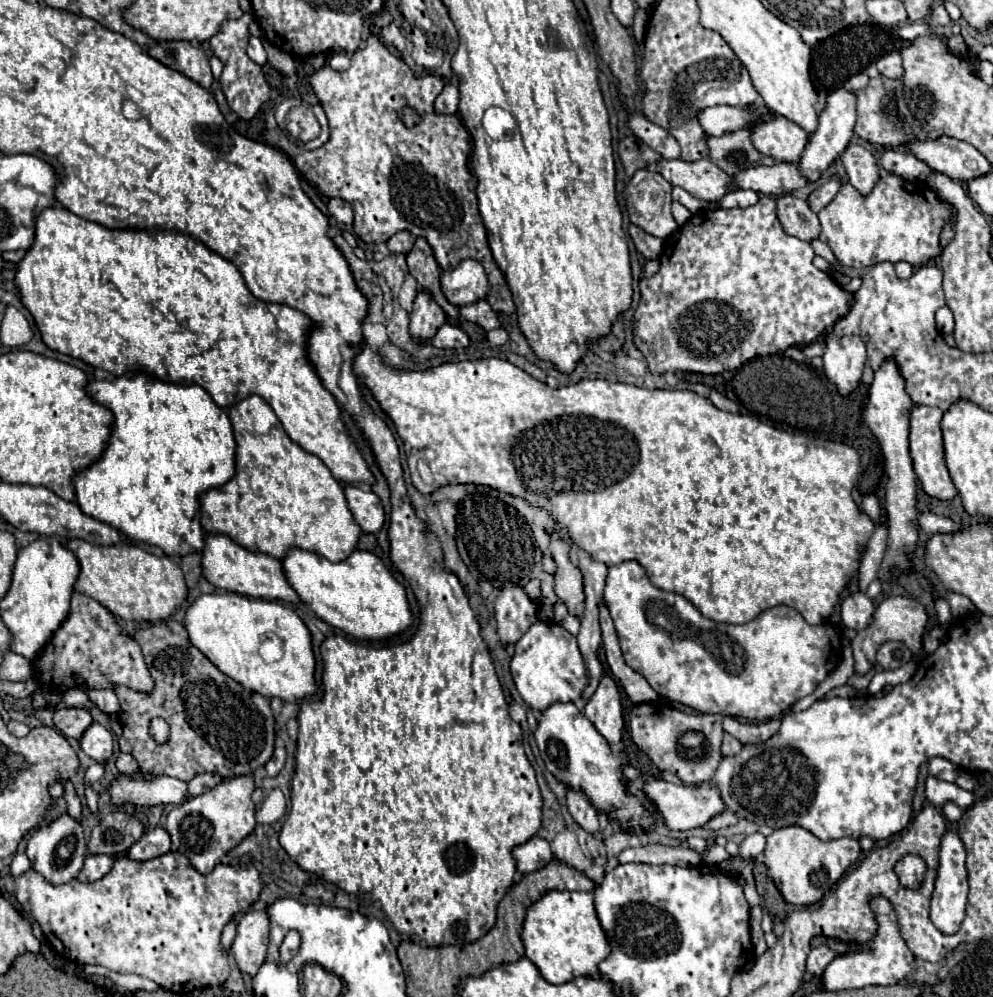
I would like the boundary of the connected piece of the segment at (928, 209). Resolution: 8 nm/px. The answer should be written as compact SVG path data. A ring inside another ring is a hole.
M890 173L876 183L870 195L860 195L850 183L844 183L838 195L834 197L834 201L828 203L828 207L818 213L818 219L822 225L818 239L824 241L832 249L836 259L846 267L864 269L882 261L890 261L890 263L908 261L910 265L920 267L942 253L938 235L942 227L950 221L950 207L946 203L940 203L934 191L926 183L910 183Z

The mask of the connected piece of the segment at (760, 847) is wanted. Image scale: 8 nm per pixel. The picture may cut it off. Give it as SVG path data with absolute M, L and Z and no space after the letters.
M752 833L744 839L742 843L742 849L738 851L738 857L742 859L748 859L748 857L756 857L764 851L764 845L766 845L766 837L762 833Z

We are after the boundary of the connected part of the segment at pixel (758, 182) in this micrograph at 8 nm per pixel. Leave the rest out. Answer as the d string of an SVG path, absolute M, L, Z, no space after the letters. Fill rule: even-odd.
M782 161L782 163L774 163L772 167L756 165L756 167L744 169L732 175L732 185L734 189L752 189L756 193L778 197L808 185L808 179L800 175L798 163Z

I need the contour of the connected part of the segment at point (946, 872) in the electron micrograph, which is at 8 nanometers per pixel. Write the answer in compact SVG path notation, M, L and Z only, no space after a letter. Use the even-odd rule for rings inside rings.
M948 831L940 845L940 869L936 879L936 889L932 895L932 911L930 919L936 925L936 929L944 935L954 935L960 929L960 923L964 919L966 909L966 895L968 895L968 873L966 873L966 849L960 837L954 831Z

